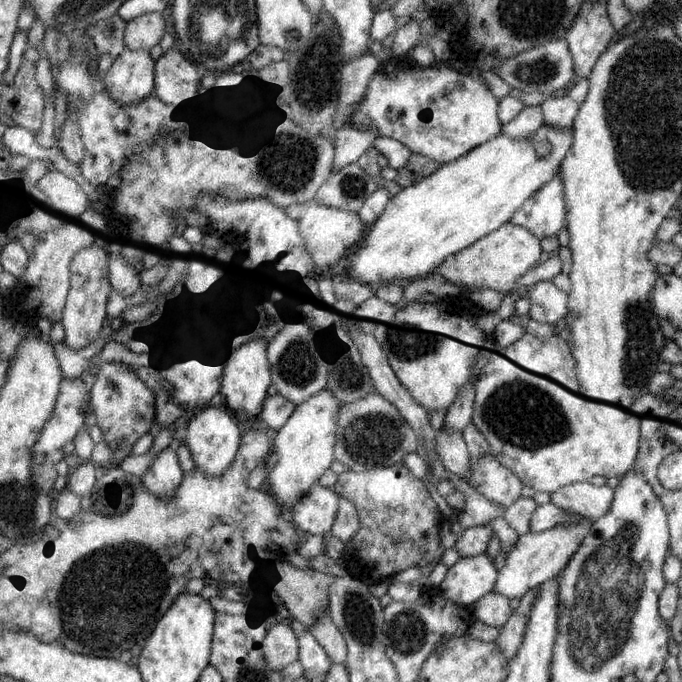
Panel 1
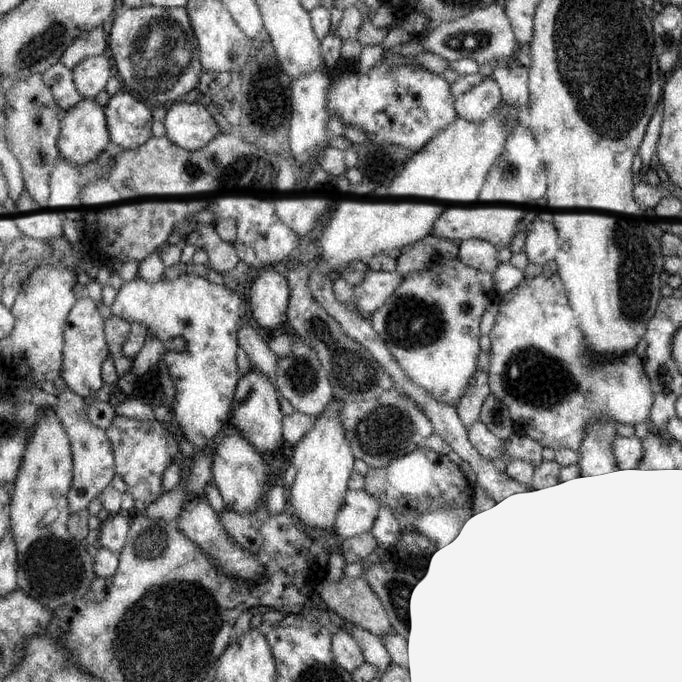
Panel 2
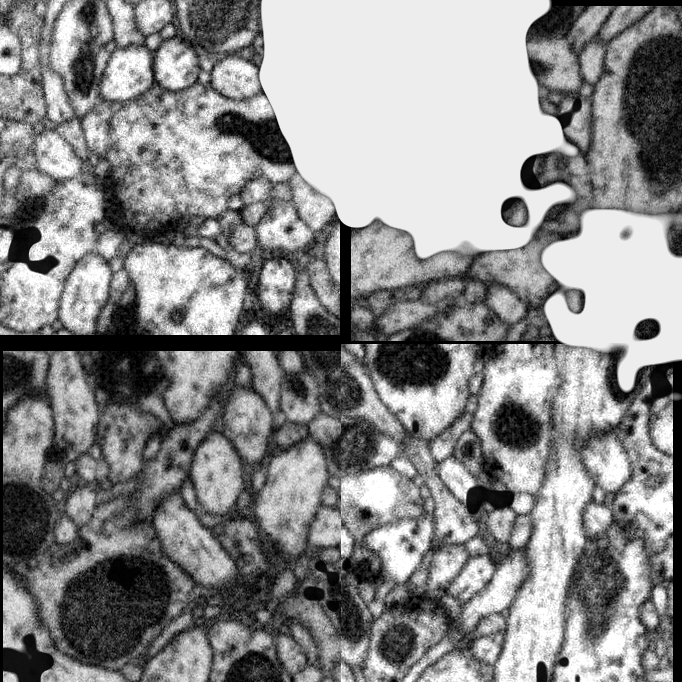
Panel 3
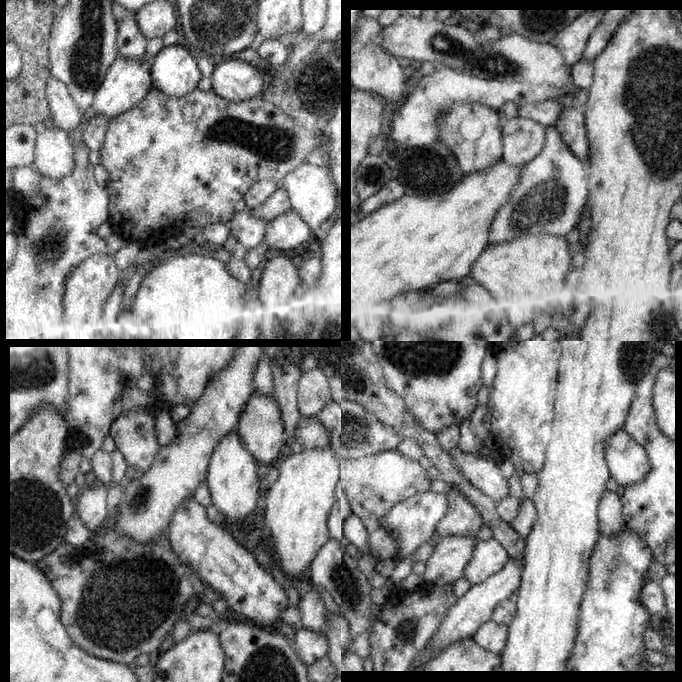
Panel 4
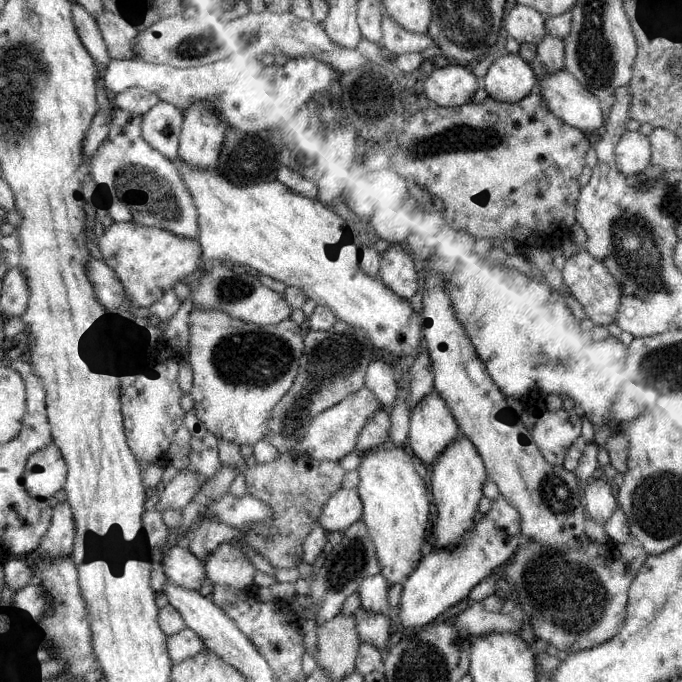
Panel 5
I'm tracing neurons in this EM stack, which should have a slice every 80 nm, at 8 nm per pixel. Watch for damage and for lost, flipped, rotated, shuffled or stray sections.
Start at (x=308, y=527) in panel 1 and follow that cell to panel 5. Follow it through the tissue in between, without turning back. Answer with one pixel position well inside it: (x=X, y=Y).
(x=340, y=511)

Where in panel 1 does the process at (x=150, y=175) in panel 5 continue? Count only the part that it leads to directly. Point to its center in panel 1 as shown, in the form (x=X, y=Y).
(x=545, y=214)

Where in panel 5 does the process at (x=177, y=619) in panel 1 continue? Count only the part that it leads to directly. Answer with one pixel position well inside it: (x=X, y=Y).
(x=502, y=670)

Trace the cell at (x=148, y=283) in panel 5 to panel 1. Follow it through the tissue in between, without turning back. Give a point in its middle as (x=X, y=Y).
(x=498, y=261)

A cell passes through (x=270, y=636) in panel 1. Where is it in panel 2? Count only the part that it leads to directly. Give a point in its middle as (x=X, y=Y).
(x=348, y=653)

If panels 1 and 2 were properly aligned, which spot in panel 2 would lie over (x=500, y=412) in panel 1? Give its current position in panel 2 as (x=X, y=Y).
(x=509, y=379)

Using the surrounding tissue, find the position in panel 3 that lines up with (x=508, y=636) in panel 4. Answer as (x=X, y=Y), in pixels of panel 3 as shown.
(x=500, y=650)

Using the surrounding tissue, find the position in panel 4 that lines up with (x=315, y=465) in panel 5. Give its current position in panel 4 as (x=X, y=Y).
(x=361, y=457)

